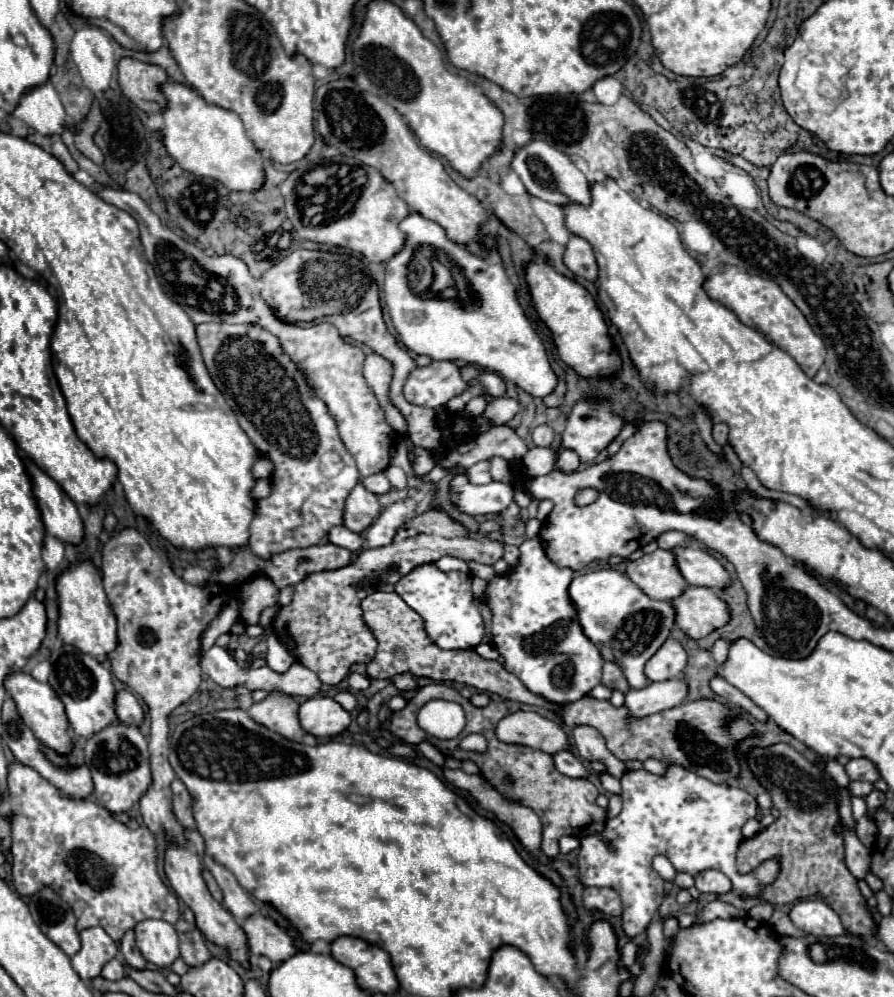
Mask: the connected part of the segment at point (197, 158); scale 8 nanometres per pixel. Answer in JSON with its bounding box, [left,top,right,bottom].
[163,83,265,191]

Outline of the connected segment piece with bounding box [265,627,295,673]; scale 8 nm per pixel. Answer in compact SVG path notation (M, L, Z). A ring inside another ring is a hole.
M265 627L265 633L267 633L267 665L277 673L285 673L295 659L291 657L291 653L287 653L287 649L283 649L283 645L279 645L279 639L275 637L275 633L271 633L271 627Z

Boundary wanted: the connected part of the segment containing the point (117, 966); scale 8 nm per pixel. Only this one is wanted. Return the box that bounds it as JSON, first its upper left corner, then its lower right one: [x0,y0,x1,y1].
[101,959,125,981]

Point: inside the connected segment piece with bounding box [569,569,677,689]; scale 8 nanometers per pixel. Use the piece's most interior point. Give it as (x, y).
(632, 626)

